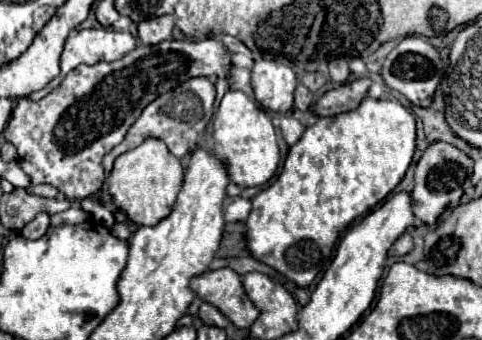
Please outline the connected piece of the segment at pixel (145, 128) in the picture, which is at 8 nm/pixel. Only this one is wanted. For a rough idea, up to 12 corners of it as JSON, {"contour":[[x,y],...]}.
{"contour":[[193,77],[151,101],[113,161],[155,137],[175,157],[197,149],[215,103],[215,83]]}

